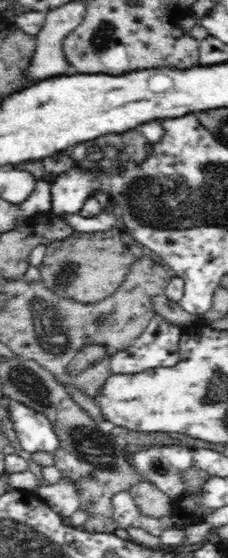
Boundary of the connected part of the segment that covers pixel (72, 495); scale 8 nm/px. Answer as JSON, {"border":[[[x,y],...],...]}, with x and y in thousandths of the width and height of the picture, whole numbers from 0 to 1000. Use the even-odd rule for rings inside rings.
{"border":[[[268,857],[250,867],[211,871],[154,871],[132,882],[149,882],[167,892],[193,898],[237,918],[250,918],[281,935],[355,905],[355,885],[342,885],[342,866],[303,857]]]}

